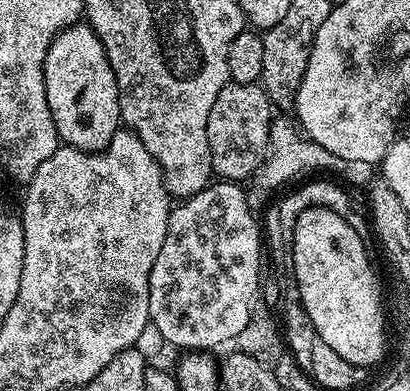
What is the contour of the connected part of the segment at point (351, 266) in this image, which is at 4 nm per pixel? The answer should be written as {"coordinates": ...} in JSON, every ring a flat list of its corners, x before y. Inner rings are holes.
{"coordinates":[[305,211,293,230,293,276,315,333,343,361,372,369,385,355,387,307,381,304,381,283,365,244,366,240,337,215]]}

